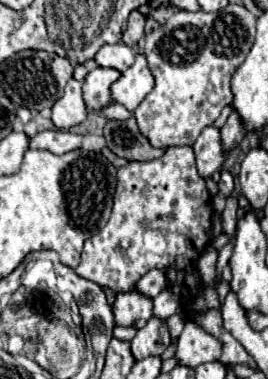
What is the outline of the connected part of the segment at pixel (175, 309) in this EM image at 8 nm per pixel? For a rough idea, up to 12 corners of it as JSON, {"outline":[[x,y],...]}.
{"outline":[[164,289],[154,301],[154,317],[166,321],[182,311],[180,299]]}

